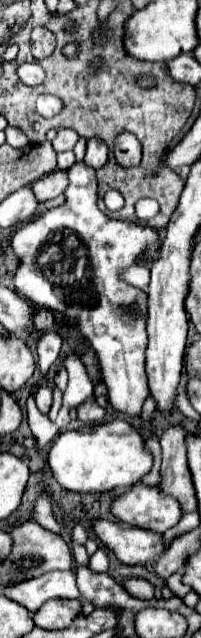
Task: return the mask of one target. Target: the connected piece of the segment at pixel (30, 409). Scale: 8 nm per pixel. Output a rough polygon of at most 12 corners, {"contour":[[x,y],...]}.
{"contour":[[27,400],[27,420],[39,448],[59,434],[57,424]]}

